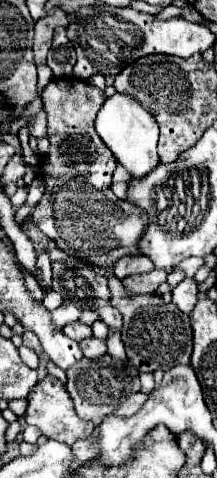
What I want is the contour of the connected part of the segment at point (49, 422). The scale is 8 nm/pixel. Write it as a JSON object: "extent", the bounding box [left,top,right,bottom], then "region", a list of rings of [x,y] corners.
{"extent":[24,376,90,444],"region":[[[46,376],[32,388],[32,394],[28,394],[28,410],[24,418],[28,424],[38,426],[44,436],[60,440],[64,444],[74,444],[76,440],[84,440],[90,436],[90,422],[84,422],[82,418],[76,416],[68,392],[54,376]]]}

